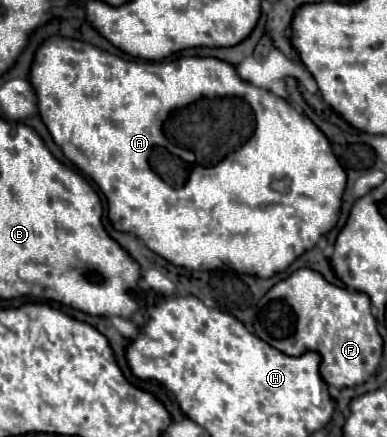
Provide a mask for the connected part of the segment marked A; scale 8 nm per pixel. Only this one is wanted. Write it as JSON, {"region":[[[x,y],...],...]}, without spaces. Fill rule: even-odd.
{"region":[[[50,37],[36,51],[30,81],[36,87],[40,117],[56,145],[106,195],[112,225],[118,231],[138,235],[150,251],[178,267],[190,271],[226,267],[268,279],[286,271],[294,259],[312,249],[338,223],[346,171],[326,135],[282,97],[240,79],[236,69],[226,61],[214,57],[178,57],[160,63],[128,61],[90,43]],[[212,97],[224,97],[218,99],[218,115],[210,113],[210,105],[214,105]],[[162,125],[178,147],[168,141]],[[278,177],[290,177],[290,193],[282,195],[270,189],[270,183]]]}

